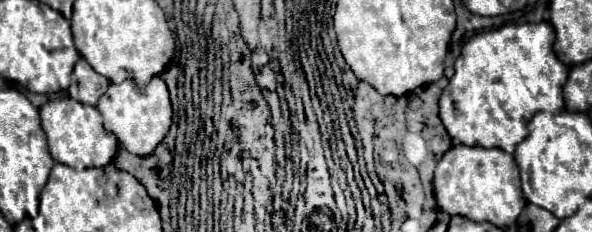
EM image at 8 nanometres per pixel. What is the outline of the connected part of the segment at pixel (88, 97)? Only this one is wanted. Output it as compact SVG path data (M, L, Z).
M79 60L73 69L71 84L68 88L70 98L79 100L83 104L95 106L101 94L107 90L109 80L101 74L97 74L87 60Z

